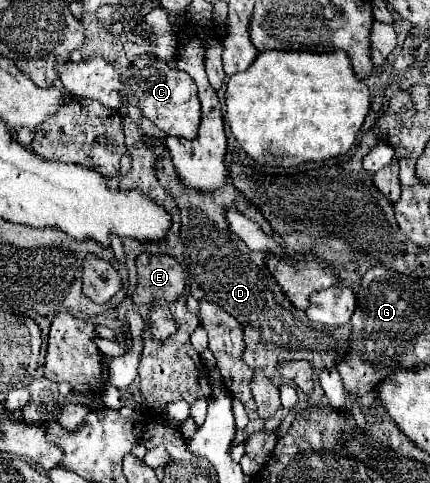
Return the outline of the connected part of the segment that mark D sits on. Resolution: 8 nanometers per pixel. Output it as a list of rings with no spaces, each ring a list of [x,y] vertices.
[[[168,155],[156,161],[156,171],[160,183],[180,207],[180,239],[184,243],[184,269],[190,279],[190,291],[198,301],[212,301],[242,323],[246,341],[246,365],[252,371],[262,371],[274,381],[274,385],[282,385],[282,379],[274,371],[278,361],[306,359],[314,367],[314,377],[318,377],[322,369],[334,369],[336,363],[340,363],[348,355],[352,325],[348,323],[344,327],[336,327],[336,333],[324,333],[322,325],[310,323],[308,315],[288,301],[272,273],[266,269],[264,259],[270,253],[248,249],[244,241],[240,241],[234,231],[230,231],[226,211],[234,207],[248,219],[256,221],[264,229],[264,233],[272,235],[272,229],[260,215],[260,211],[250,207],[246,199],[242,199],[242,195],[238,195],[238,191],[234,191],[234,187],[230,185],[218,189],[214,195],[184,187]]]

